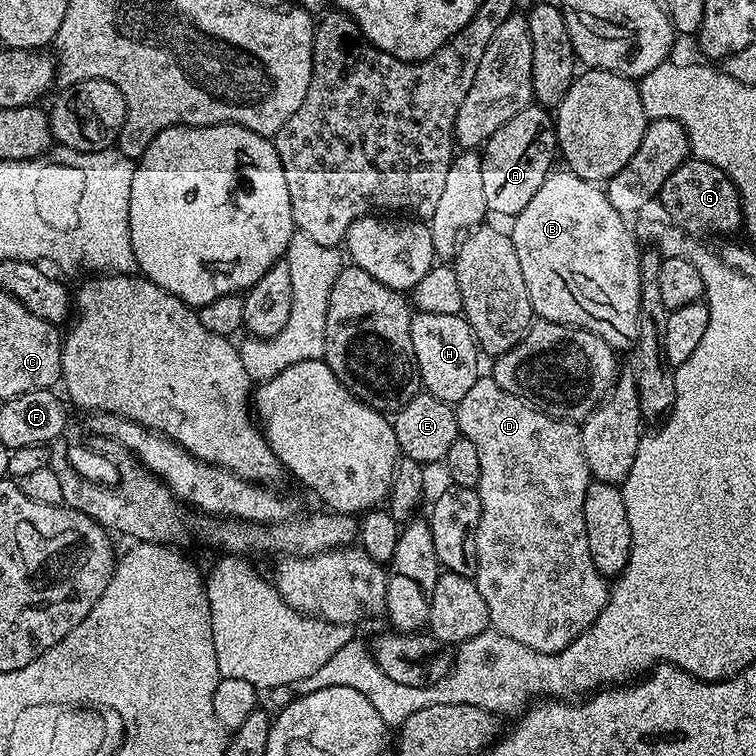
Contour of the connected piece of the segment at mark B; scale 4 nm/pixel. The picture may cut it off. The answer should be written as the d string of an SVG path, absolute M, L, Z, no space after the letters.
M553 170L538 186L538 194L526 202L526 210L519 212L511 224L514 254L518 254L522 266L533 313L541 320L590 330L614 350L635 349L640 321L642 248L626 217L610 206L607 191L599 183L578 178L567 170Z

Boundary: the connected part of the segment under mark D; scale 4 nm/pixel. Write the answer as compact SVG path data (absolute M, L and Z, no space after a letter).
M477 375L474 386L466 393L460 403L455 405L456 421L460 427L460 435L470 438L478 450L478 458L482 465L482 478L480 479L479 493L482 502L482 518L478 522L478 566L474 577L476 586L489 610L489 622L495 631L506 638L514 638L514 642L522 642L522 646L530 646L530 650L538 650L542 654L554 654L566 650L574 638L583 634L598 618L598 614L608 604L610 584L594 566L594 558L590 558L590 542L586 542L586 526L584 525L584 503L586 490L590 483L588 463L582 450L580 429L571 420L557 420L555 416L548 416L539 408L532 407L528 401L502 390L498 382L492 380L491 375Z

